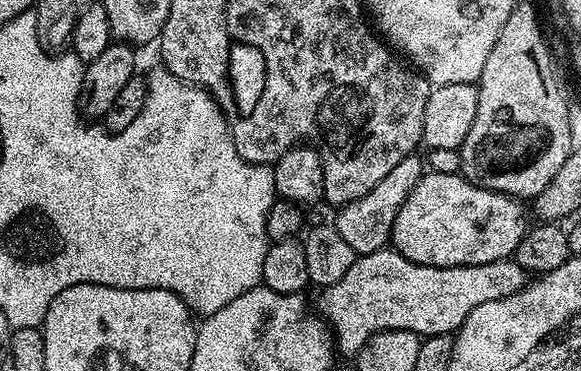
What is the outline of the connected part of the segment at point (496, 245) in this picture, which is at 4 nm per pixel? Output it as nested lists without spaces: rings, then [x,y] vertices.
[[[425,173],[423,178],[406,196],[406,204],[398,212],[392,229],[391,245],[406,260],[414,260],[427,266],[473,266],[474,264],[490,264],[503,262],[515,255],[518,244],[522,244],[525,234],[530,229],[529,215],[526,206],[519,198],[511,198],[509,194],[494,192],[486,188],[478,188],[470,184],[463,174]]]

